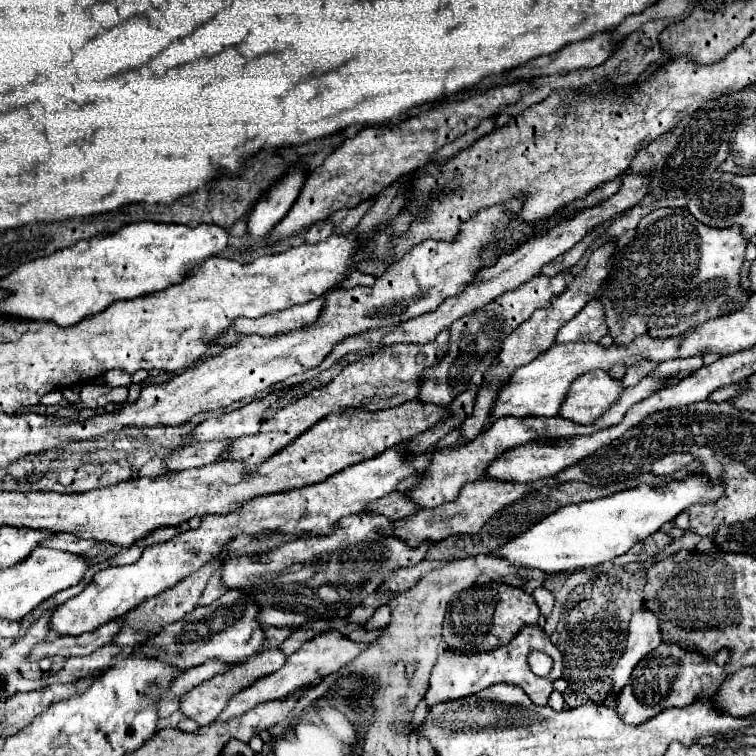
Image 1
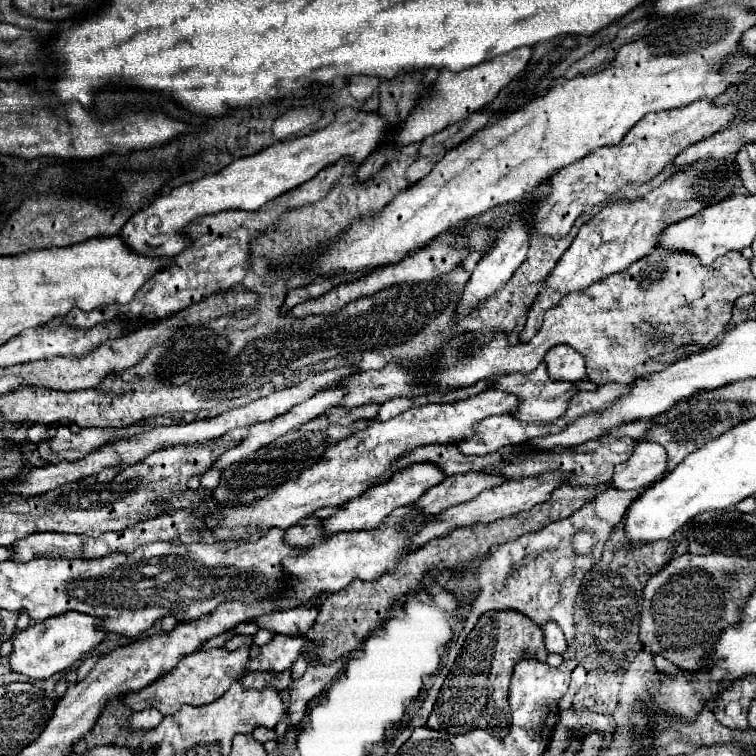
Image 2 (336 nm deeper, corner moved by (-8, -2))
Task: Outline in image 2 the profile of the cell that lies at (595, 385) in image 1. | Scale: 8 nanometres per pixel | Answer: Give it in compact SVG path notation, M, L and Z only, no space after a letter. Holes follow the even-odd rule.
M544 362L528 374L502 376L492 384L488 384L488 388L504 388L504 392L516 392L516 396L520 396L520 408L516 408L516 412L510 412L510 414L514 414L518 420L524 420L524 422L556 422L564 414L570 398L578 392L570 382L548 380Z

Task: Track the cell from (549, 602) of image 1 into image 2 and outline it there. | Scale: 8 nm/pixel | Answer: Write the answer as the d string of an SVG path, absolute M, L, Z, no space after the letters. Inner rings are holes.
M548 622L542 626L542 632L544 632L544 646L546 646L546 652L554 652L554 654L564 654L566 650L566 638L560 630L560 626L556 626L554 622Z

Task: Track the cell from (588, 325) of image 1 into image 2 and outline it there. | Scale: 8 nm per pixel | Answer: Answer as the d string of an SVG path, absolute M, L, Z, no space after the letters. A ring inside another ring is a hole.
M554 346L550 352L544 356L548 376L550 380L564 380L564 382L576 382L584 380L586 376L586 366L584 358L570 346Z

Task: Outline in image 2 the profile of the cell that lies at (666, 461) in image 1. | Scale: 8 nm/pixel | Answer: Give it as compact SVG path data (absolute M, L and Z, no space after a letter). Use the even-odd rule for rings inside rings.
M640 442L632 456L614 468L612 484L620 490L642 490L660 480L666 472L666 450L656 442Z

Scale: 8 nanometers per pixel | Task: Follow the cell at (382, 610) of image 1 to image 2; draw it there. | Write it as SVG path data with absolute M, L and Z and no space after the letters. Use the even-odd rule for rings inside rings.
M274 636L268 644L260 646L258 658L248 660L248 670L246 672L284 672L294 664L294 660L298 658L298 652L304 647L308 647L312 656L314 655L316 645L309 640L304 640L302 636Z

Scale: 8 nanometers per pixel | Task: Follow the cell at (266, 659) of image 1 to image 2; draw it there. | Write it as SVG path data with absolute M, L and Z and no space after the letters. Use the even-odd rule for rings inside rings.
M210 648L210 650L196 650L180 660L172 672L166 672L156 680L156 684L148 684L144 692L128 692L124 696L124 704L132 710L146 710L146 708L158 708L164 716L174 714L180 710L180 706L204 706L214 700L218 700L234 680L238 680L246 670L246 662L250 656L250 648L240 648L236 652L226 652L224 648Z

